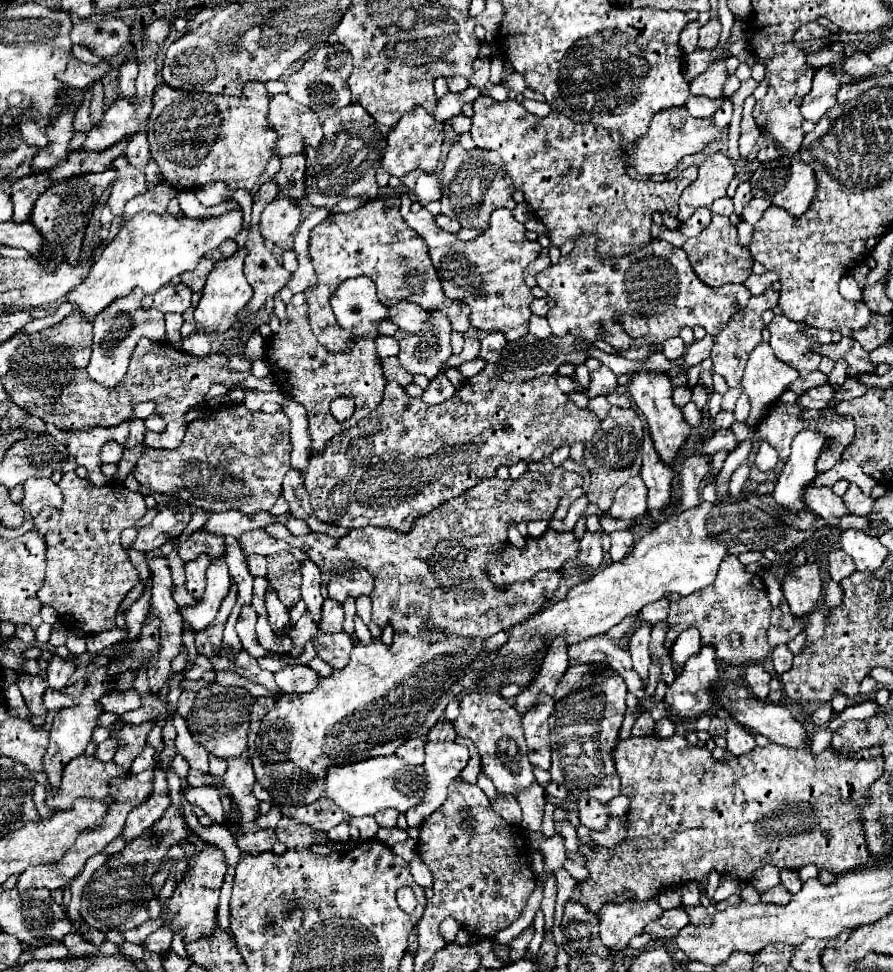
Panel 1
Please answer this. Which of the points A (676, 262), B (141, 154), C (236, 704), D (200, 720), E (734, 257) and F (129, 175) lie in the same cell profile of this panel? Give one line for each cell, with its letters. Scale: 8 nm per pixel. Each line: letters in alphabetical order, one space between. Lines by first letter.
A
B
C D
E
F

